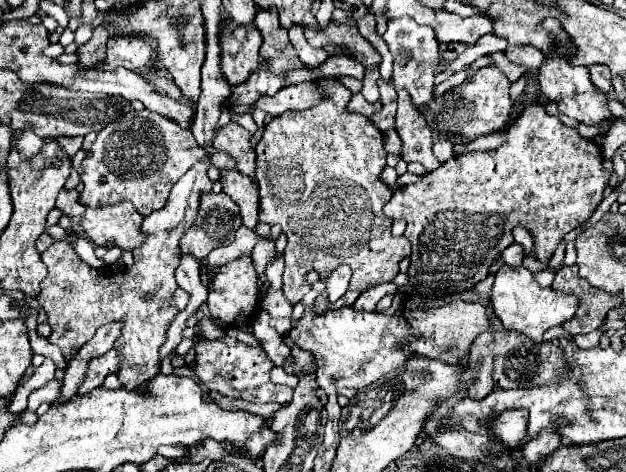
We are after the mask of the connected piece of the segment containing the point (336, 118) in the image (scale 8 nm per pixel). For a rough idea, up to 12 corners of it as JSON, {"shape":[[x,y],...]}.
{"shape":[[319,78],[265,124],[259,220],[287,236],[291,304],[351,266],[351,306],[411,254],[383,206],[381,130]]}

